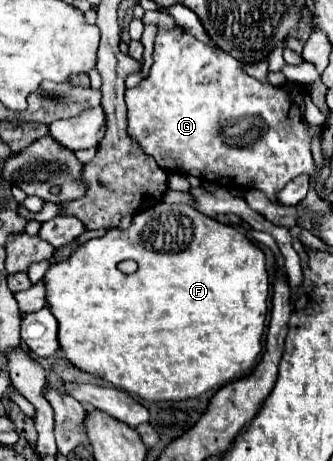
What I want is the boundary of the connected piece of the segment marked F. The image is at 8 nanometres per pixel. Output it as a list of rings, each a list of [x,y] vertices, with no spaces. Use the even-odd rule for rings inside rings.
[[[164,201],[156,203],[154,207],[140,211],[134,215],[132,225],[124,231],[110,229],[104,237],[90,239],[88,243],[80,245],[78,251],[70,255],[68,261],[54,263],[44,275],[46,281],[46,301],[52,309],[54,317],[58,319],[58,341],[64,349],[68,361],[76,365],[78,369],[86,369],[90,373],[104,375],[106,381],[116,385],[118,389],[124,389],[128,393],[136,393],[138,397],[146,401],[184,401],[190,397],[200,397],[202,393],[232,383],[234,379],[244,377],[254,367],[254,359],[258,357],[258,351],[262,347],[262,333],[264,333],[264,321],[268,313],[269,297],[269,273],[266,269],[266,257],[262,249],[258,249],[250,239],[246,239],[240,231],[236,231],[230,225],[218,223],[216,219],[200,213],[192,205],[168,205]],[[124,259],[134,259],[138,263],[138,271],[132,275],[124,275],[118,269],[118,263]]]

